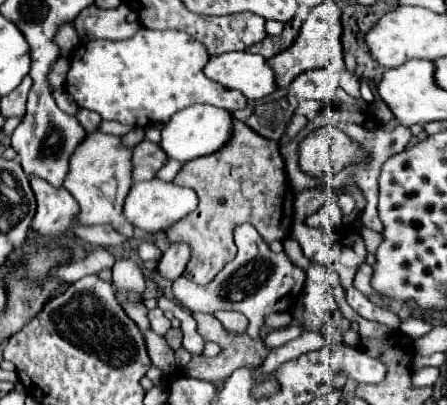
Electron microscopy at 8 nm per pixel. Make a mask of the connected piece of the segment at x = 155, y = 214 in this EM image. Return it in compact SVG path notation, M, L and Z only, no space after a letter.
M153 178L149 182L135 182L131 186L131 192L125 200L125 218L145 232L163 232L171 224L179 222L187 214L191 214L197 206L197 194L195 190L189 190L185 186L177 186L173 182L165 182L159 178Z

